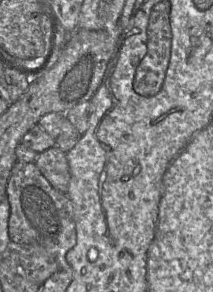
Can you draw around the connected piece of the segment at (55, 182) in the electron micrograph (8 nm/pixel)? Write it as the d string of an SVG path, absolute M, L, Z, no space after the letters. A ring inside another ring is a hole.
M57 146L39 153L36 166L50 185L61 193L68 191L70 168L66 152Z

